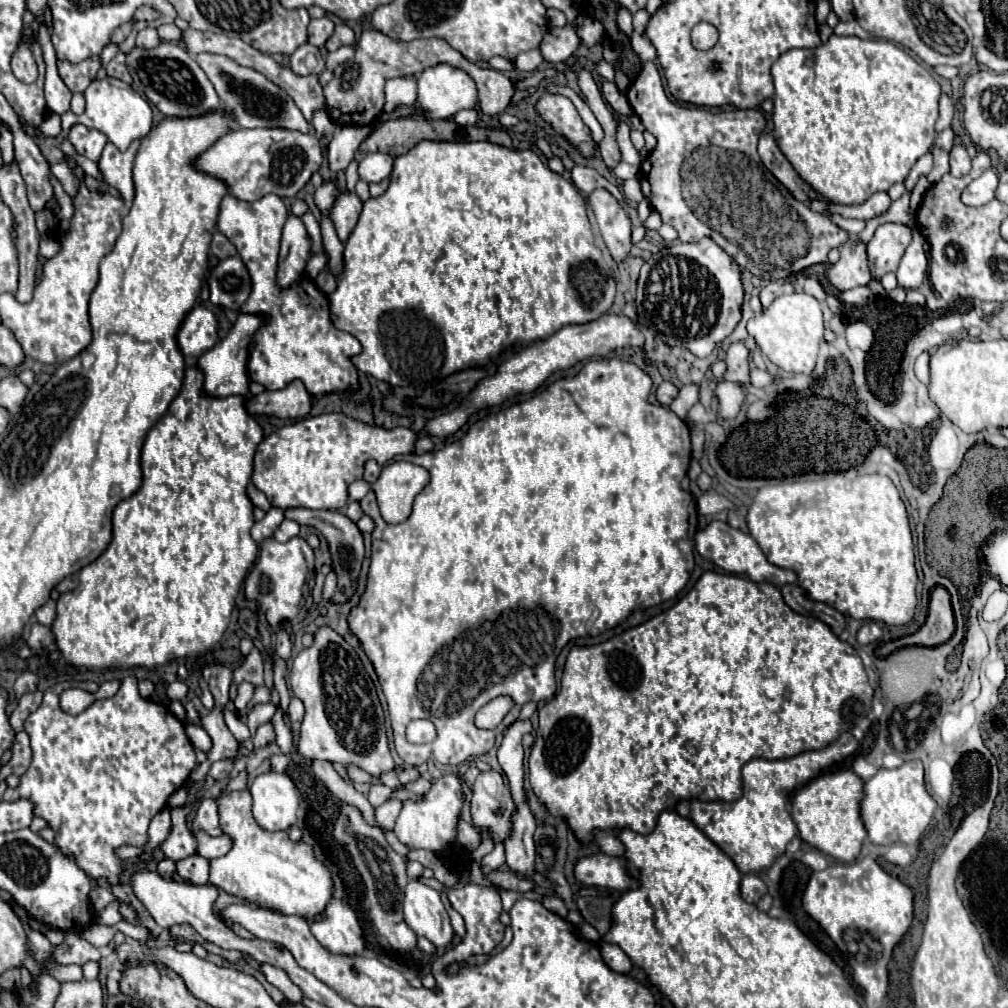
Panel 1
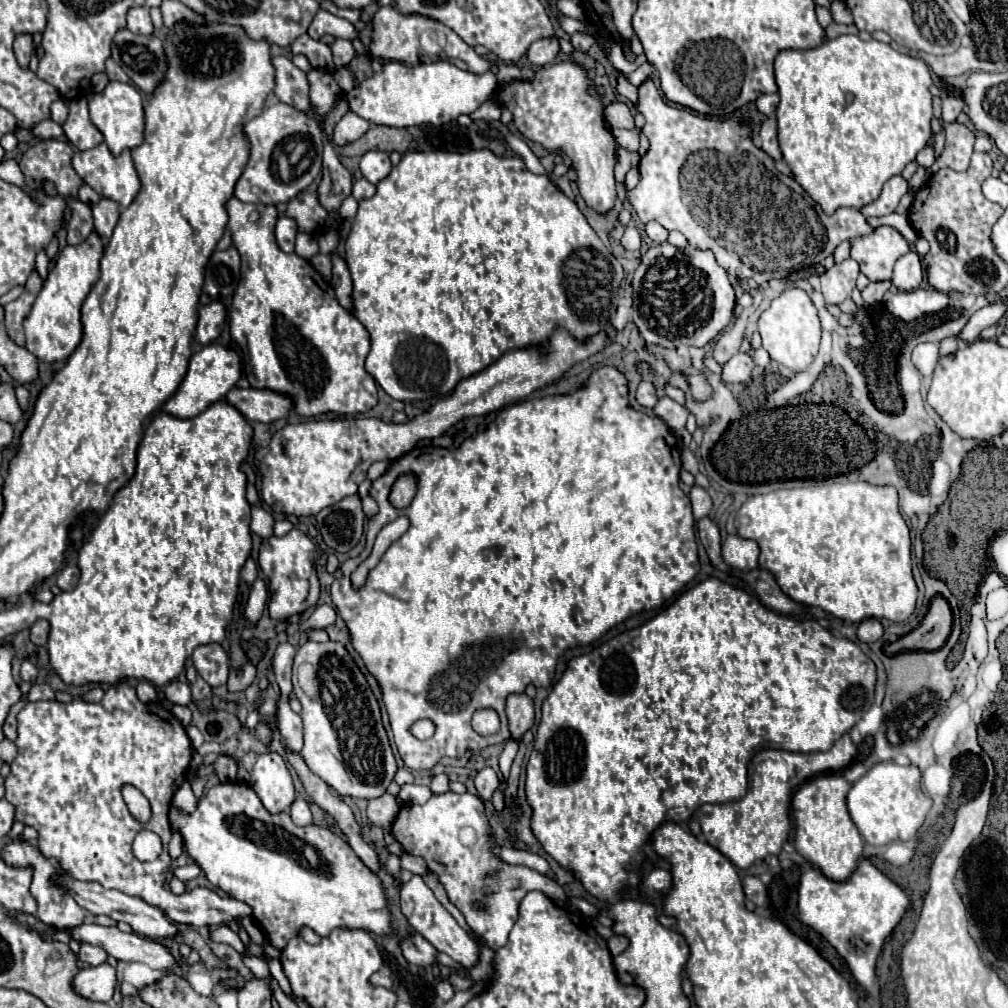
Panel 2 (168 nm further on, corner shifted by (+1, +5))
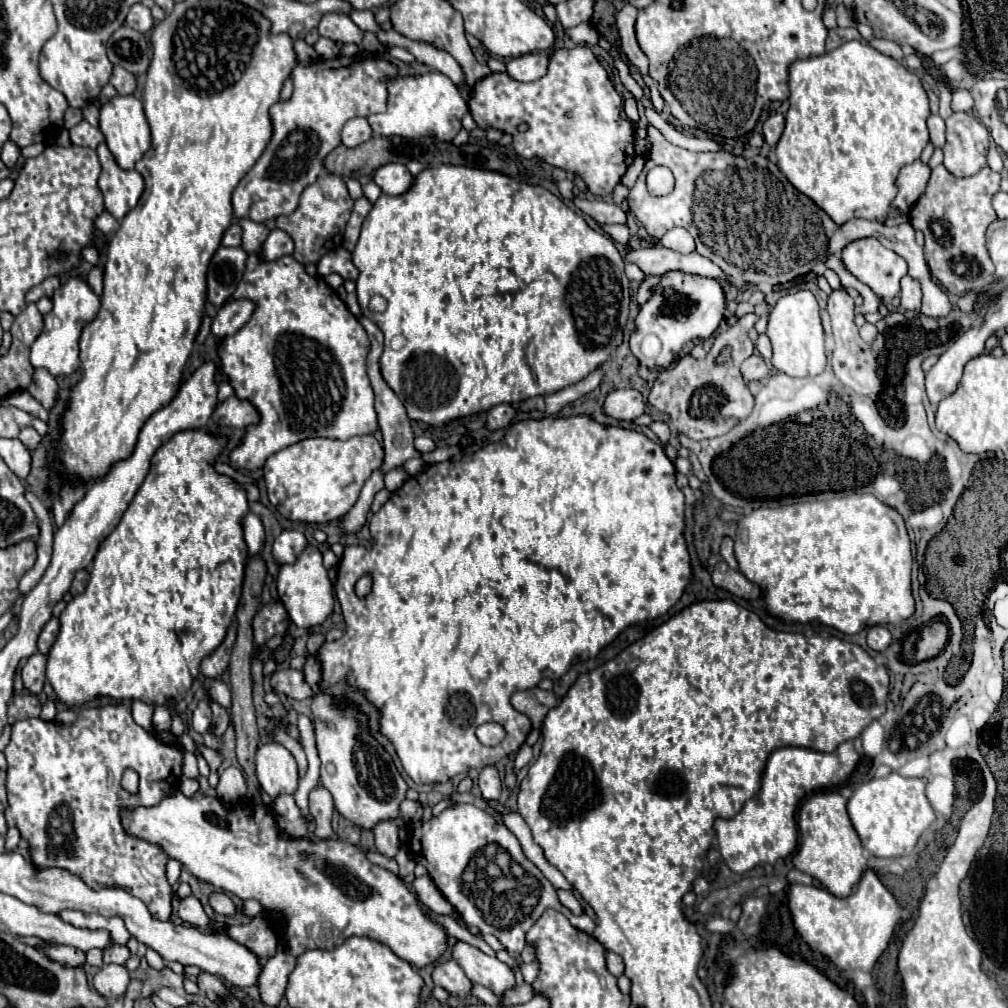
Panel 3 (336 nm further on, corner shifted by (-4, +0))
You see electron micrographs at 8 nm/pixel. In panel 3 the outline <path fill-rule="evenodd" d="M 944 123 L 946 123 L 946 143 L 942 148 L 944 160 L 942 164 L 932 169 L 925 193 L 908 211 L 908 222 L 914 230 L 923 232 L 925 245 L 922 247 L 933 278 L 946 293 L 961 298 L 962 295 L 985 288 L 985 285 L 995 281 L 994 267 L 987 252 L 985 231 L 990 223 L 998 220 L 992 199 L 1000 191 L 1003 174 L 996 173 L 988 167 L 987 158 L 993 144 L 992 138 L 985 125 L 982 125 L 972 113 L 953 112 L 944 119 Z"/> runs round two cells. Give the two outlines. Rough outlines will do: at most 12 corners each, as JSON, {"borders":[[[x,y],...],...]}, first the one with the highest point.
{"borders":[[[972,113],[944,119],[944,164],[955,177],[988,166],[990,133]],[[932,169],[908,211],[949,295],[994,282],[985,231],[1003,174]]]}

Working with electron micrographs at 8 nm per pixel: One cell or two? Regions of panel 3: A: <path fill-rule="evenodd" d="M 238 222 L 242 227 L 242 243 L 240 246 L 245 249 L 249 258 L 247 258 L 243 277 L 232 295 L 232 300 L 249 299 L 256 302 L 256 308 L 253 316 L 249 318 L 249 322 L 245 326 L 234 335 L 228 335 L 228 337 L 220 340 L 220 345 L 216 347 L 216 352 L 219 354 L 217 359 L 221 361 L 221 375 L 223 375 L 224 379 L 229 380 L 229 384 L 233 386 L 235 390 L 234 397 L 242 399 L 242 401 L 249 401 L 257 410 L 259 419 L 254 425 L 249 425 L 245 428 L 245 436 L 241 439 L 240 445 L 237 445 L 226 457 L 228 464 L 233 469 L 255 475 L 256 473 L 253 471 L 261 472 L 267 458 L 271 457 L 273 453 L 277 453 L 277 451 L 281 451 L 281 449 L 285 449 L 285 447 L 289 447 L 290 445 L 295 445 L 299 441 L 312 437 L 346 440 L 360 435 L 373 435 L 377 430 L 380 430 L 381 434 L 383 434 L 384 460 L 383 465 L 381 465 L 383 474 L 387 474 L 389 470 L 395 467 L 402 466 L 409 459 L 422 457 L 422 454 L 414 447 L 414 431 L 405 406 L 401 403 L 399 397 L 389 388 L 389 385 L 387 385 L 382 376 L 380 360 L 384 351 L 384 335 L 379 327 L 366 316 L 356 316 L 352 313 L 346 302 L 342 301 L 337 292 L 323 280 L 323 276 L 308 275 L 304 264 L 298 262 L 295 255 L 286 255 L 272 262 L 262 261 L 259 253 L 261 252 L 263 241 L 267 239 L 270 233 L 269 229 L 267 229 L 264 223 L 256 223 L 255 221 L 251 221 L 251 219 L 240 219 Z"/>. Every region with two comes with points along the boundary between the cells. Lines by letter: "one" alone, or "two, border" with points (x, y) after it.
A: two, border (359, 316), (358, 320), (369, 342), (366, 371), (374, 392), (373, 405), (379, 429)

